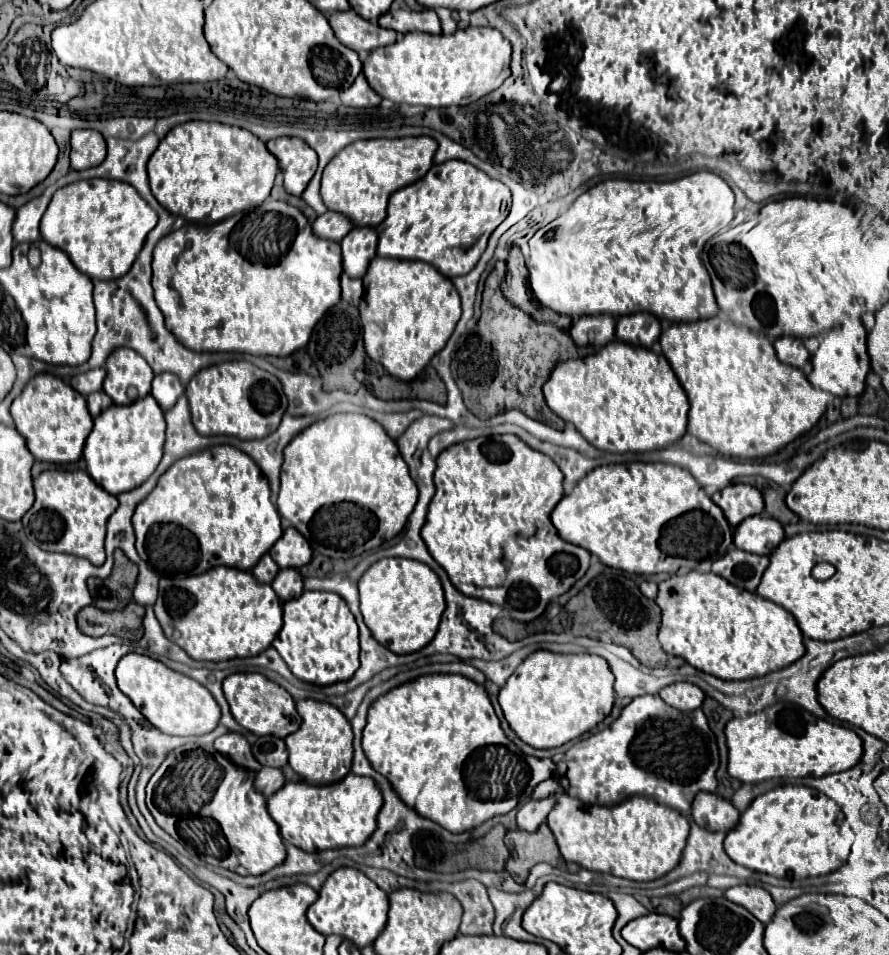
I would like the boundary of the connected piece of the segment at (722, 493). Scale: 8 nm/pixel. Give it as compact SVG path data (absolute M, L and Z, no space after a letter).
M744 483L728 485L728 487L720 489L718 493L714 493L712 499L724 511L730 525L738 525L746 517L758 515L764 509L764 499L762 499L760 491L756 487L744 485Z

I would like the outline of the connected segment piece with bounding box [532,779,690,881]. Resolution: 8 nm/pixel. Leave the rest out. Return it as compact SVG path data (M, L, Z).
M554 779L542 781L532 793L532 799L548 799L548 797L556 797L556 805L548 813L546 823L552 829L556 843L560 847L560 853L566 861L574 861L588 871L610 873L610 875L632 879L632 881L654 881L678 865L682 849L686 845L688 831L690 831L690 823L682 813L678 813L666 805L660 805L654 799L642 797L642 795L628 797L622 803L610 805L610 807L588 805L588 803L582 803L582 801L570 797Z

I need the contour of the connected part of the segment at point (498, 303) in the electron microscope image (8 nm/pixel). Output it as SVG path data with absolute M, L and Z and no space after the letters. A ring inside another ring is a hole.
M498 261L484 285L482 315L476 323L476 331L458 345L452 357L454 381L462 391L464 405L480 419L494 417L504 409L520 409L528 417L564 429L564 421L548 409L542 385L548 381L548 375L558 361L584 357L586 349L578 347L570 335L556 325L536 323L528 313L512 305L500 291L504 275L506 263Z

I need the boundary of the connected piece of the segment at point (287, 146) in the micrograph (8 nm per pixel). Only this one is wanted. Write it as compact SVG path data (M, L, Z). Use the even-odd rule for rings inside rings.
M276 137L266 143L268 151L276 155L284 175L284 189L290 195L302 195L308 181L316 173L316 153L298 137Z

